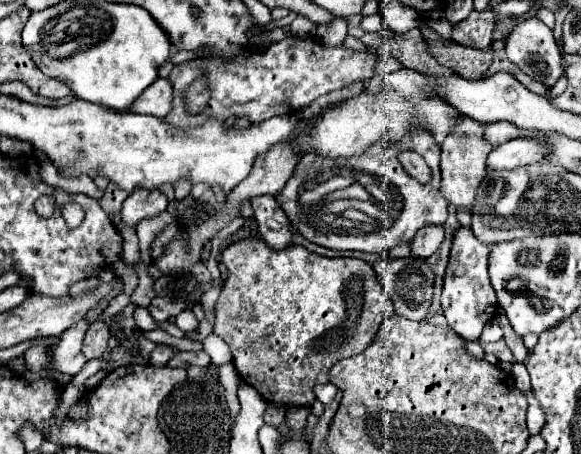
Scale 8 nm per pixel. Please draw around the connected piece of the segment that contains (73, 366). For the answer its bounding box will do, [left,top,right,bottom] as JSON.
[50,321,86,377]

